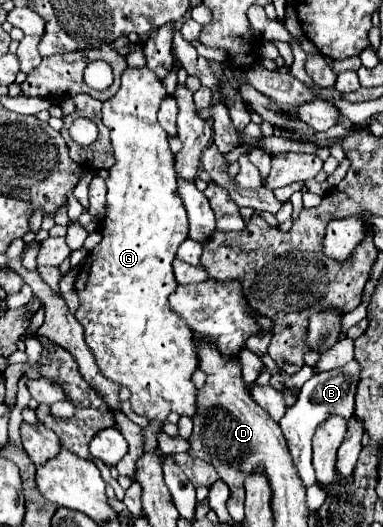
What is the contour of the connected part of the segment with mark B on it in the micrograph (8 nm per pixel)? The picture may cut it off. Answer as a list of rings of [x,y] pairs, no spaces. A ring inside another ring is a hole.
[[[356,360],[348,362],[346,366],[332,368],[328,372],[320,372],[320,374],[312,376],[302,386],[302,392],[300,392],[296,404],[292,408],[288,408],[286,416],[280,420],[280,428],[284,432],[294,466],[298,468],[298,478],[302,478],[302,484],[306,484],[306,488],[316,484],[316,476],[314,476],[314,468],[312,468],[312,446],[310,446],[314,430],[328,416],[338,414],[348,420],[354,414],[354,394],[356,394],[358,380],[360,380],[360,364]]]

